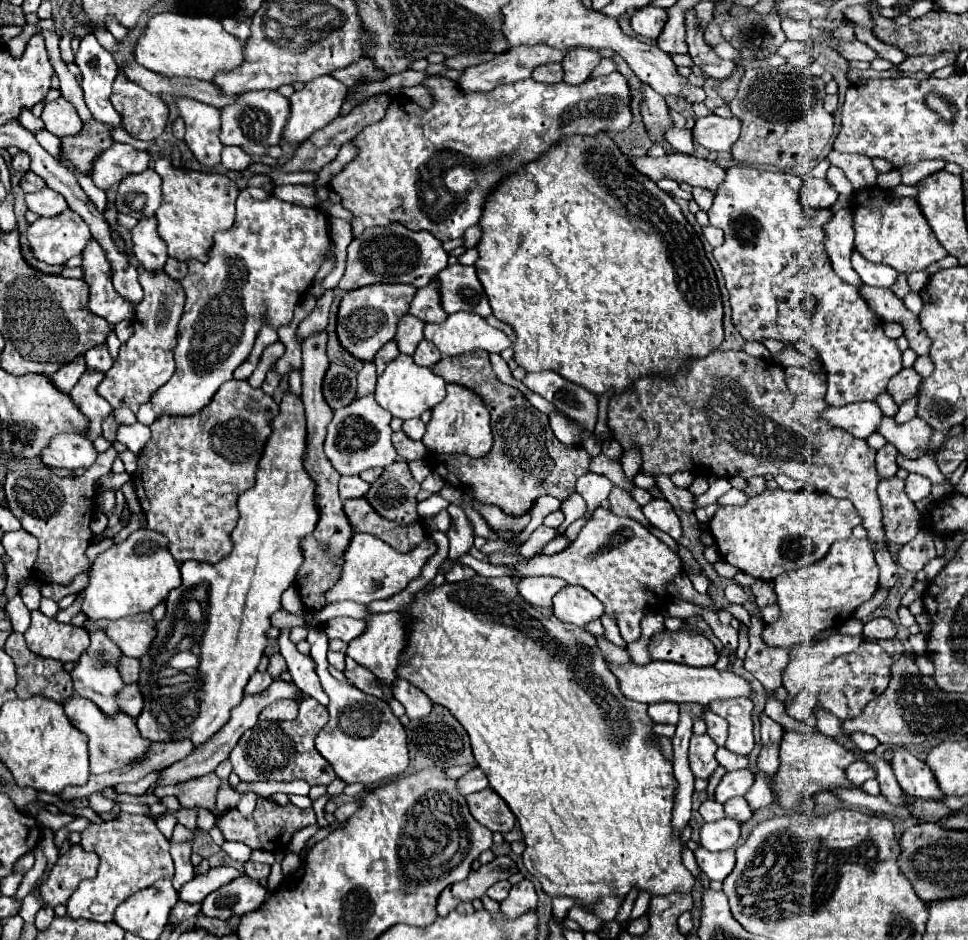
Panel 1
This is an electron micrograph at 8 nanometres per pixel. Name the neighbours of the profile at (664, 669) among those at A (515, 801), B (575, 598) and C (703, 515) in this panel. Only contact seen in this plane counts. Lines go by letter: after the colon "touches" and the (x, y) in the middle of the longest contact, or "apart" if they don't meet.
A: touches (621, 689)
B: apart
C: apart

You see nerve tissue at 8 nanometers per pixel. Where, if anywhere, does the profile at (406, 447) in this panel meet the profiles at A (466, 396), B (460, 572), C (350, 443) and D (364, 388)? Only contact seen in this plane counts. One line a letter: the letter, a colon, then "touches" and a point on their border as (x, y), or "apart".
A: touches (424, 445)
B: apart
C: touches (393, 444)
D: apart

